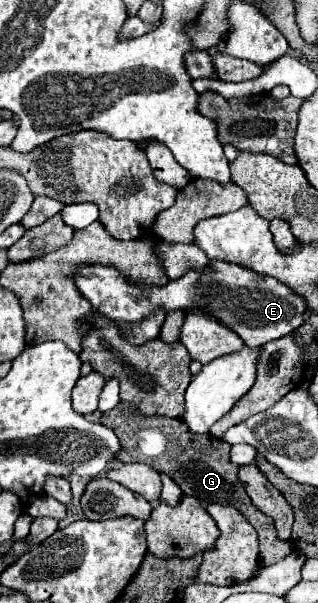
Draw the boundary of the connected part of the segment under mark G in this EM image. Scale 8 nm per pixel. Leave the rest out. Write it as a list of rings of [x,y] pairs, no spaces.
[[[120,402],[110,412],[104,412],[100,416],[100,424],[114,430],[114,434],[118,436],[118,440],[120,440],[118,460],[120,462],[148,464],[154,470],[168,474],[182,488],[184,494],[196,496],[200,502],[234,504],[236,510],[240,510],[244,514],[244,518],[248,518],[254,526],[254,530],[258,532],[258,544],[262,550],[260,562],[264,566],[274,564],[276,560],[280,560],[282,556],[292,552],[292,544],[278,540],[272,520],[268,520],[268,516],[260,514],[254,508],[254,504],[248,500],[244,486],[238,482],[238,476],[236,476],[238,466],[228,462],[228,452],[230,452],[228,442],[218,440],[210,434],[192,434],[192,432],[188,432],[184,420],[164,418],[164,416],[148,418],[148,416],[140,414],[138,408],[130,402]]]

